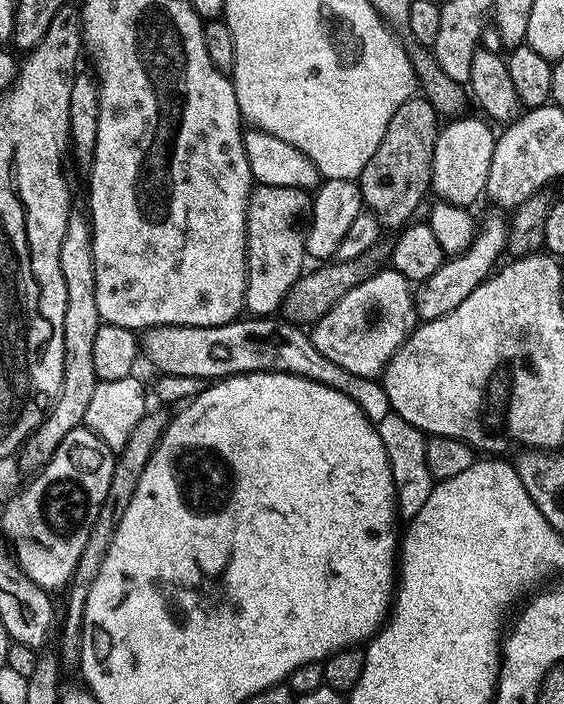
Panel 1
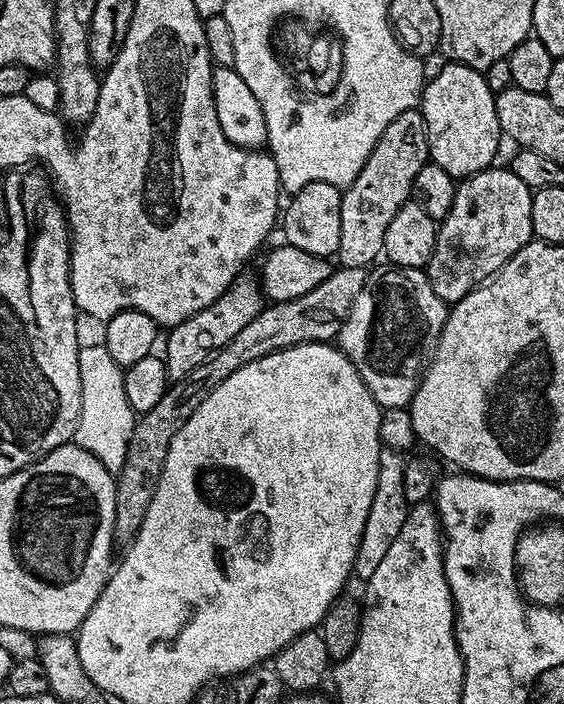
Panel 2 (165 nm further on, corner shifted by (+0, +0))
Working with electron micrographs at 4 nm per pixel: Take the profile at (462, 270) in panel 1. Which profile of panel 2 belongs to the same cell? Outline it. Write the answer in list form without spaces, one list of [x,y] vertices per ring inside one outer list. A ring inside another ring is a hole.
[[[499,166],[485,168],[484,171],[467,177],[457,187],[454,206],[448,217],[439,225],[434,254],[426,269],[434,294],[438,294],[438,298],[444,301],[445,305],[457,304],[484,281],[491,280],[506,261],[514,258],[514,254],[518,254],[522,246],[533,240],[532,194],[533,189],[529,188],[526,182],[522,182],[518,174],[514,174],[507,167]]]

